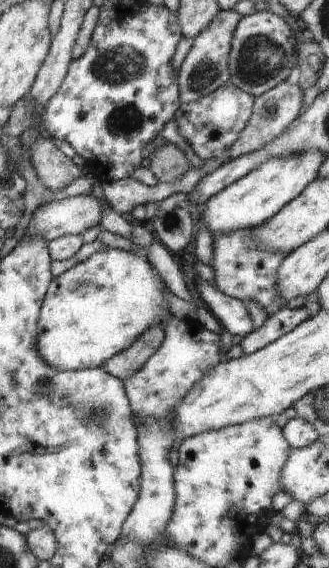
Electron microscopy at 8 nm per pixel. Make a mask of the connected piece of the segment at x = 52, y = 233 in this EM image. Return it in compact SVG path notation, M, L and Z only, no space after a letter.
M90 196L66 197L41 204L30 217L26 235L42 235L50 242L64 235L84 234L98 225L105 201Z

